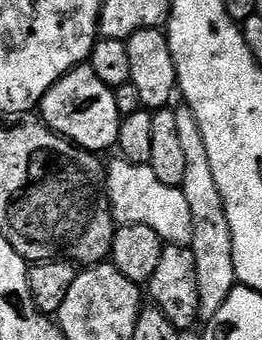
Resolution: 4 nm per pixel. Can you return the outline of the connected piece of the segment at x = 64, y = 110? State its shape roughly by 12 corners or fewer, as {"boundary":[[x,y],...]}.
{"boundary":[[76,66],[38,114],[84,150],[119,143],[115,90]]}

